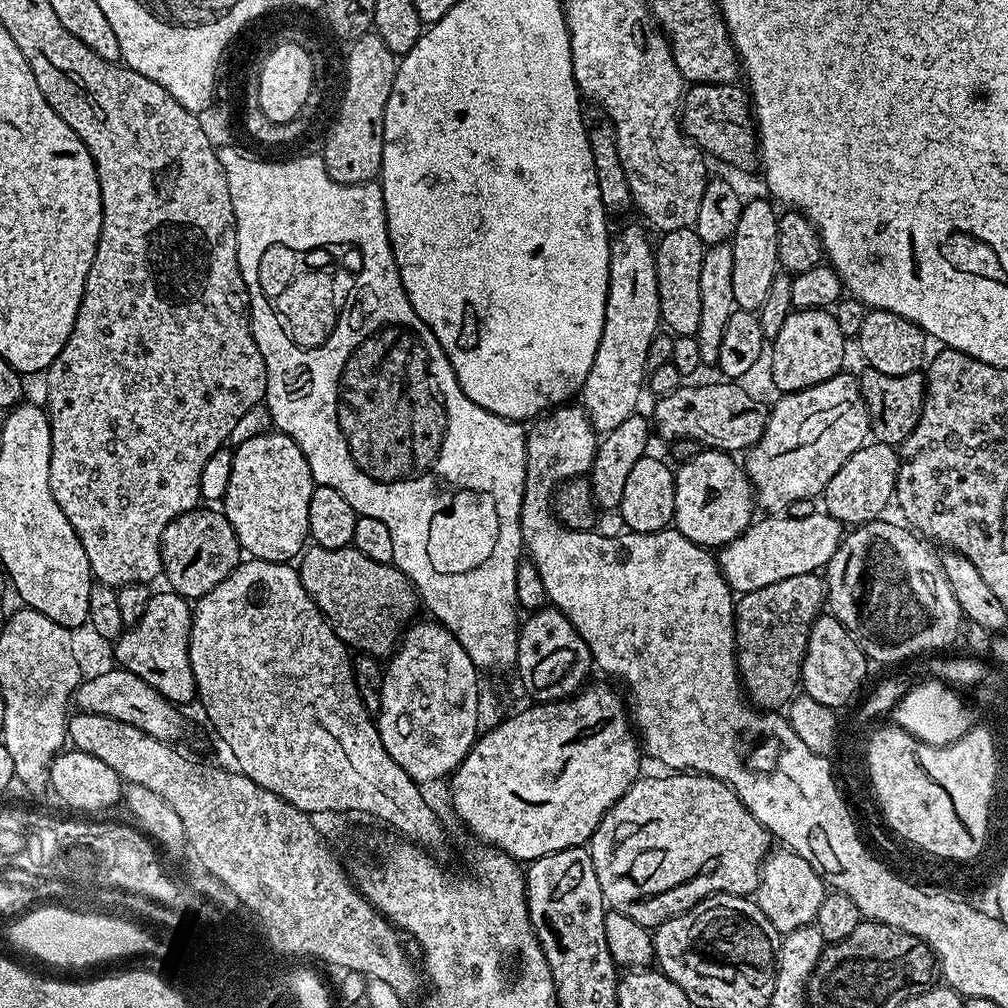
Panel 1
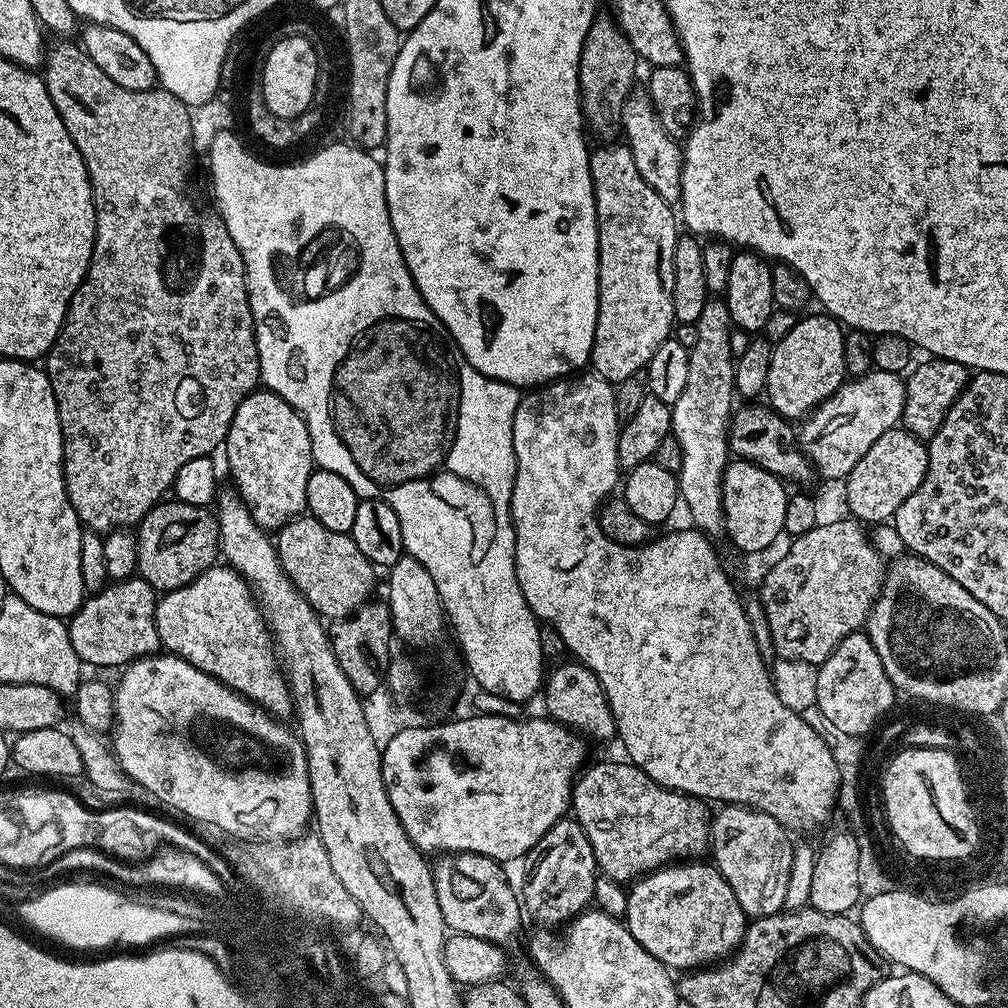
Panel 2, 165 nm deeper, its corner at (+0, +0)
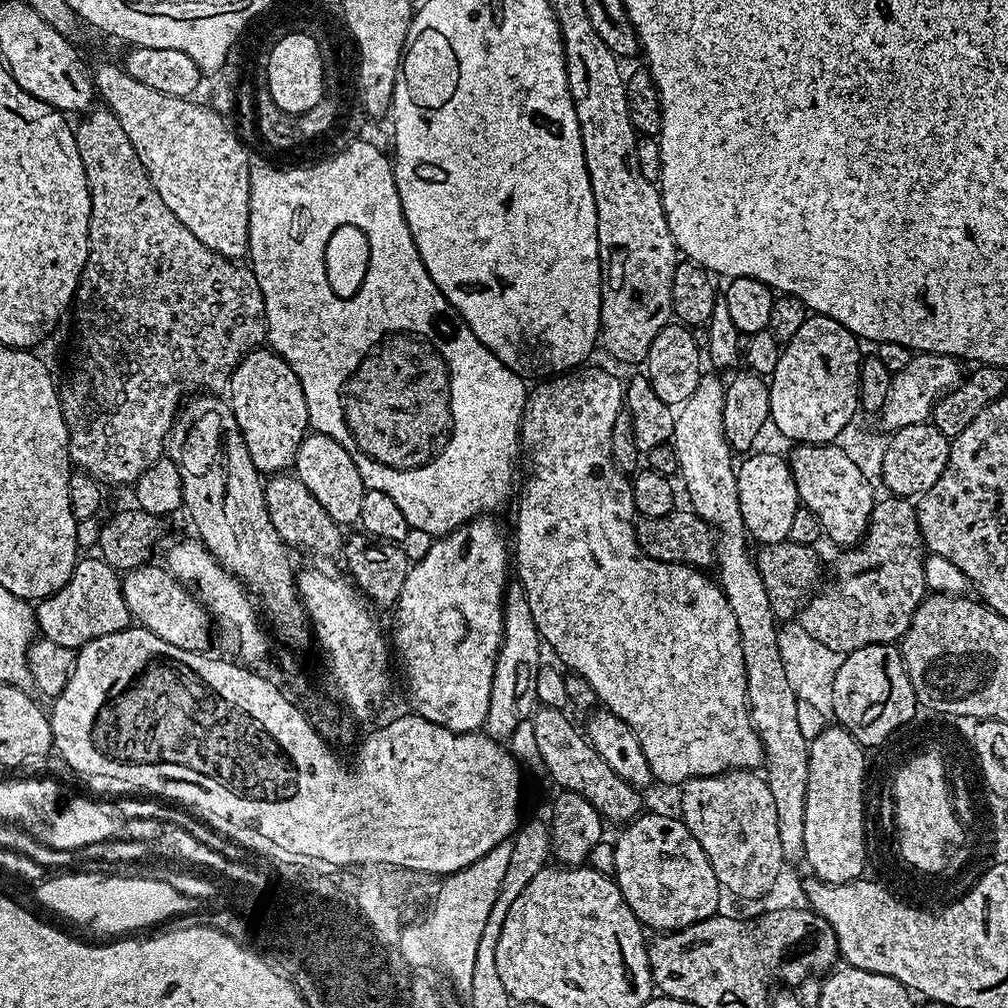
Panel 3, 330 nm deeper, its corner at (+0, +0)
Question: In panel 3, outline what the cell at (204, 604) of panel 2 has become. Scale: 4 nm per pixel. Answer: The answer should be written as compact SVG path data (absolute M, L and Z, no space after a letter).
M149 562L141 568L125 571L122 576L126 606L130 610L133 621L139 627L150 630L162 638L162 642L170 642L170 646L182 646L182 650L207 653L208 609L196 599L189 589L172 577L167 567Z

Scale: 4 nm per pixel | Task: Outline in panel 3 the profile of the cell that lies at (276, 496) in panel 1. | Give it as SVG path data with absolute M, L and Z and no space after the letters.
M261 346L241 358L226 388L232 391L230 407L254 466L262 474L280 474L291 469L298 446L310 432L306 394L302 394L298 374L271 347Z

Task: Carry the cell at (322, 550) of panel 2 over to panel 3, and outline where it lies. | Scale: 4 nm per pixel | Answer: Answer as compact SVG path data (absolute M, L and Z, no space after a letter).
M295 474L269 475L264 485L264 497L266 498L266 510L270 514L270 522L274 522L274 530L278 530L280 539L289 549L301 548L302 551L313 552L316 556L339 557L341 555L346 539L345 533L340 533L343 532L341 525L336 524L334 518L330 518L330 514L326 514L326 510L322 510L318 498L314 498L314 494L310 494L310 490L306 490L306 486L302 486L302 482Z

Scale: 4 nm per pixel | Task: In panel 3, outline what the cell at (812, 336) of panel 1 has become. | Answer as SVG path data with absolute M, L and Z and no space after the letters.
M810 314L802 322L798 334L790 338L782 348L778 358L778 370L770 377L771 427L776 427L786 439L796 444L831 444L839 441L842 430L853 423L855 412L860 408L860 362L861 341L853 332L846 330L834 318Z

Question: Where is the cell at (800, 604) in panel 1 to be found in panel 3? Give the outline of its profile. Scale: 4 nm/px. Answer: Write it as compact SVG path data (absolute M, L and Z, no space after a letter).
M888 494L885 497L885 500L884 497L877 499L862 543L849 547L845 551L848 553L837 562L836 581L825 592L817 591L799 609L798 621L806 633L810 634L810 638L822 642L823 646L828 646L830 650L847 654L871 644L896 644L904 639L918 606L926 597L926 549L920 539L916 505L911 499L903 496Z

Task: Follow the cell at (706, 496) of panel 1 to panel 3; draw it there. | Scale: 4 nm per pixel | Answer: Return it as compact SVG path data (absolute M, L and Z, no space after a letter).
M756 452L743 457L744 461L739 461L736 470L736 481L738 482L738 502L742 506L742 522L746 526L749 537L753 541L757 540L757 545L771 546L773 544L783 544L788 540L790 526L794 519L794 514L802 507L800 495L794 486L792 468L788 465L787 459L782 455L775 456L772 452Z

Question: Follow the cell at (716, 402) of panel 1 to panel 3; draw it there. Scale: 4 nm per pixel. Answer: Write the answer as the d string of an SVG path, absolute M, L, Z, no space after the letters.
M839 443L796 444L792 456L787 457L792 468L794 486L800 495L800 503L818 518L821 533L836 544L856 546L864 539L868 523L878 499L873 481L858 470L858 465L840 448Z

